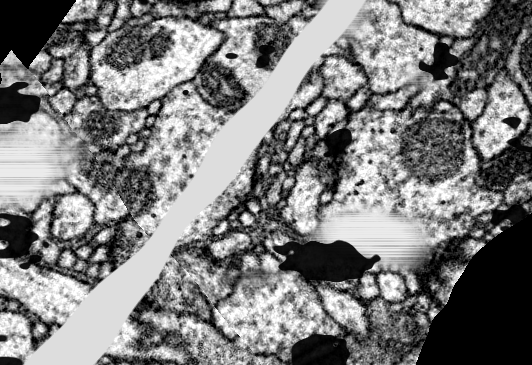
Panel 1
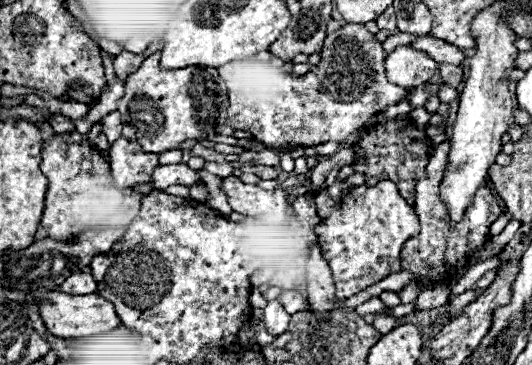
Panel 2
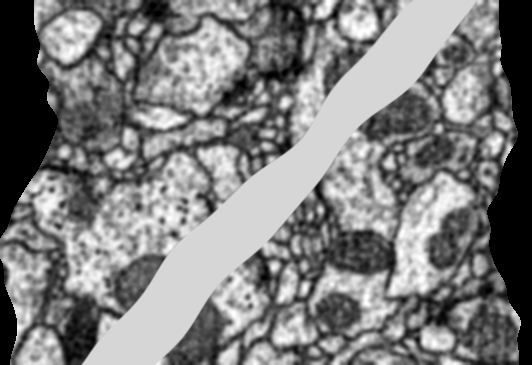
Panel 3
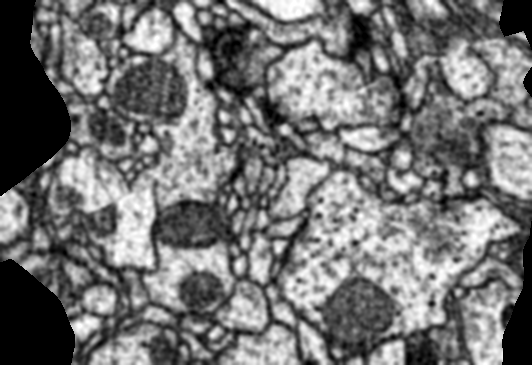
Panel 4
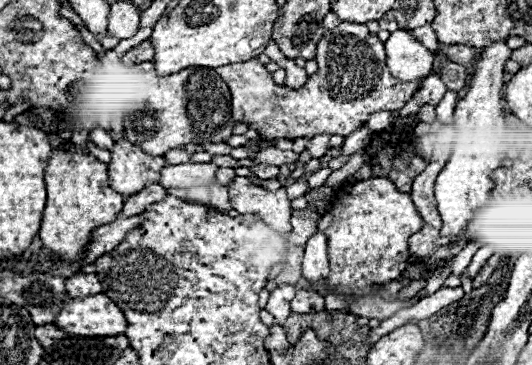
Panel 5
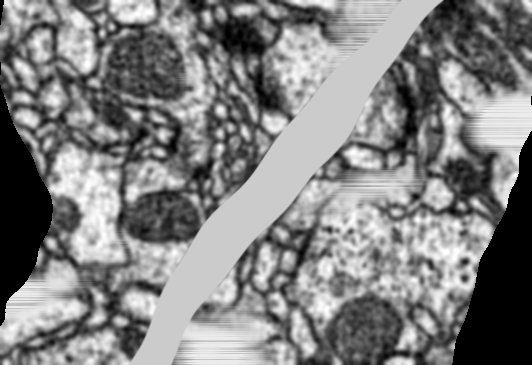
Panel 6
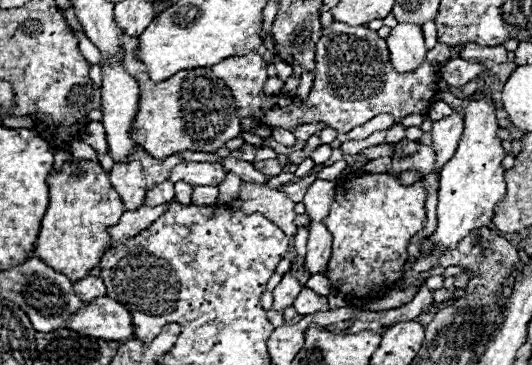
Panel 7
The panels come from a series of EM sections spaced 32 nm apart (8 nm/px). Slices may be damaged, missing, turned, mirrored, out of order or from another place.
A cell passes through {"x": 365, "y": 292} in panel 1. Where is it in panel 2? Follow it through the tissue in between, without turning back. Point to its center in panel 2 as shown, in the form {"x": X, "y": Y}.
{"x": 293, "y": 301}

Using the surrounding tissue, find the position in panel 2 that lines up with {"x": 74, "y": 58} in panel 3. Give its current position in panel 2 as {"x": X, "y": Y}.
{"x": 373, "y": 352}

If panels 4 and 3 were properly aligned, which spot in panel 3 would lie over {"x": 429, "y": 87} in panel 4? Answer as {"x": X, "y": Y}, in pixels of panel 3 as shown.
{"x": 108, "y": 58}

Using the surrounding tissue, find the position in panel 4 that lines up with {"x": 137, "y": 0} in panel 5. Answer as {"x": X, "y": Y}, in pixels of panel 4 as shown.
{"x": 80, "y": 281}

